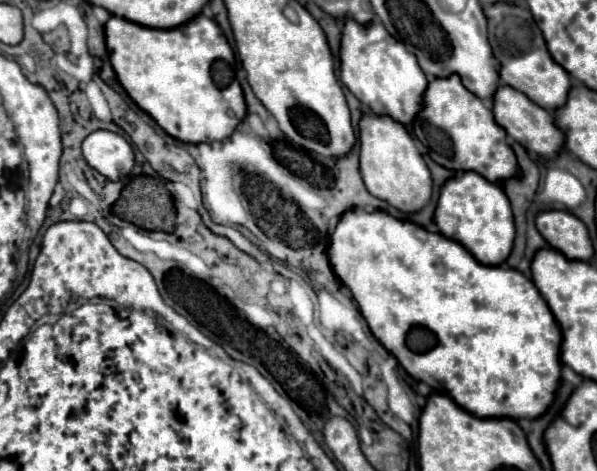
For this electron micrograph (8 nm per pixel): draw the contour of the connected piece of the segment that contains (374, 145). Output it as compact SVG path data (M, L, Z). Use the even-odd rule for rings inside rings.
M364 112L360 122L360 174L368 192L402 212L418 212L432 196L430 170L408 128L386 114Z

